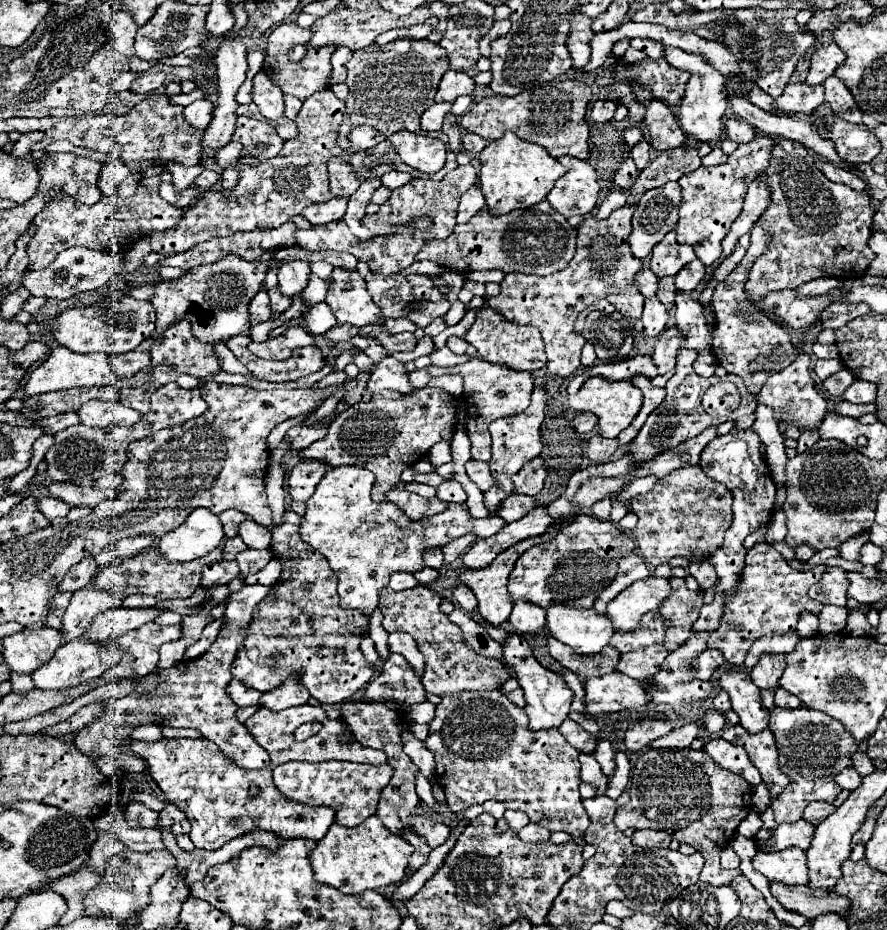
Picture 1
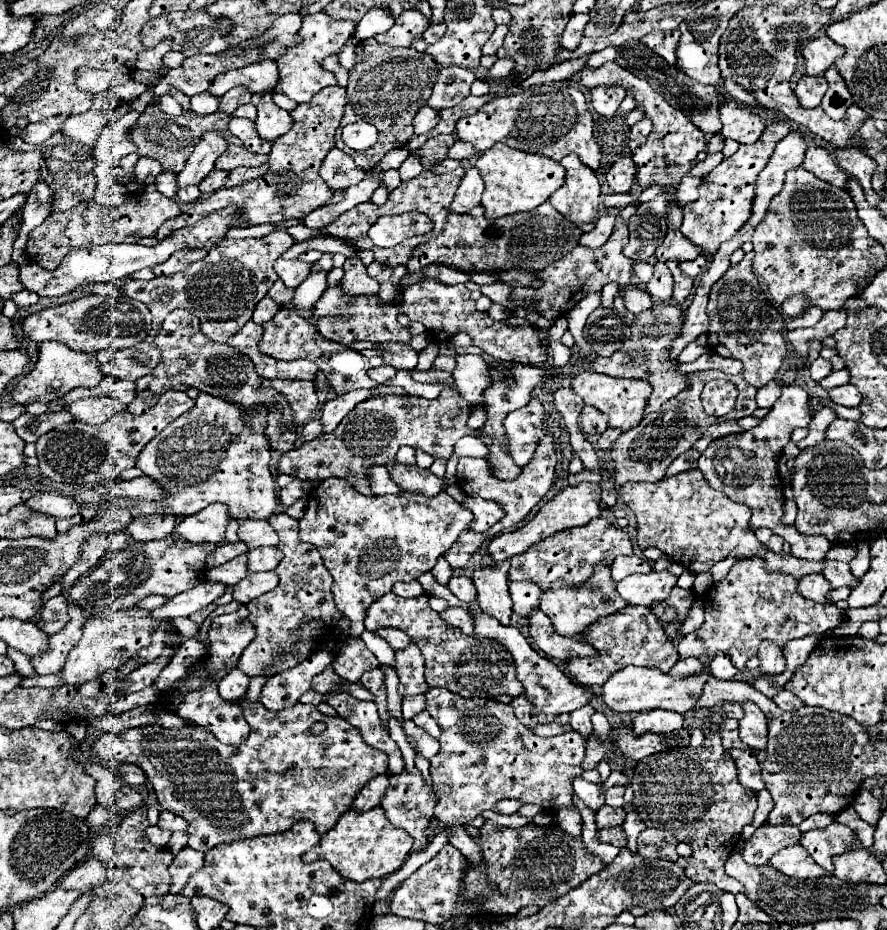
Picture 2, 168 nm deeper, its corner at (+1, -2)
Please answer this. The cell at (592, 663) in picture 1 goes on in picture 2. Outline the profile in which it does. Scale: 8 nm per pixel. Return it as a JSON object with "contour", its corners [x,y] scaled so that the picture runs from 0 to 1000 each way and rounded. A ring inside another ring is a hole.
{"contour":[[[602,655],[595,661],[595,672],[598,672],[598,685],[602,687],[602,691],[622,711],[634,713],[634,711],[640,711],[645,706],[672,704],[672,698],[667,698],[663,691],[645,689],[645,685],[631,685],[631,681],[627,681],[622,668],[609,655]]]}

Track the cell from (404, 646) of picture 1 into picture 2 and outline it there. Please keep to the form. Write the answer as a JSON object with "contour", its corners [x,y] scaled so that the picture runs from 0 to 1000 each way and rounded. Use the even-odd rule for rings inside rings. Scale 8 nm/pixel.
{"contour":[[[426,676],[424,681],[426,681],[431,687],[435,687],[437,694],[440,694],[444,700],[451,700],[451,698],[455,698],[455,696],[462,691],[462,685],[460,685],[455,678],[451,678],[451,676]]]}

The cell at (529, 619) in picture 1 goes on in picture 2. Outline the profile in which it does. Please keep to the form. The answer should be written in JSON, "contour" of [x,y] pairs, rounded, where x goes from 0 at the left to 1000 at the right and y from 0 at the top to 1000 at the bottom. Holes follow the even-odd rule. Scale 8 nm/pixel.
{"contour":[[[577,625],[575,627],[575,640],[579,646],[579,659],[595,663],[595,659],[607,653],[611,633],[598,625]]]}

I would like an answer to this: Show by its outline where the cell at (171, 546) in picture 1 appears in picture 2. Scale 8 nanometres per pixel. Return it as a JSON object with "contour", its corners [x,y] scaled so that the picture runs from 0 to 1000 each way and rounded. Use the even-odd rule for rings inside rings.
{"contour":[[[241,541],[232,547],[210,556],[201,567],[198,575],[214,584],[250,584],[253,571],[259,560],[259,552],[255,543]]]}

